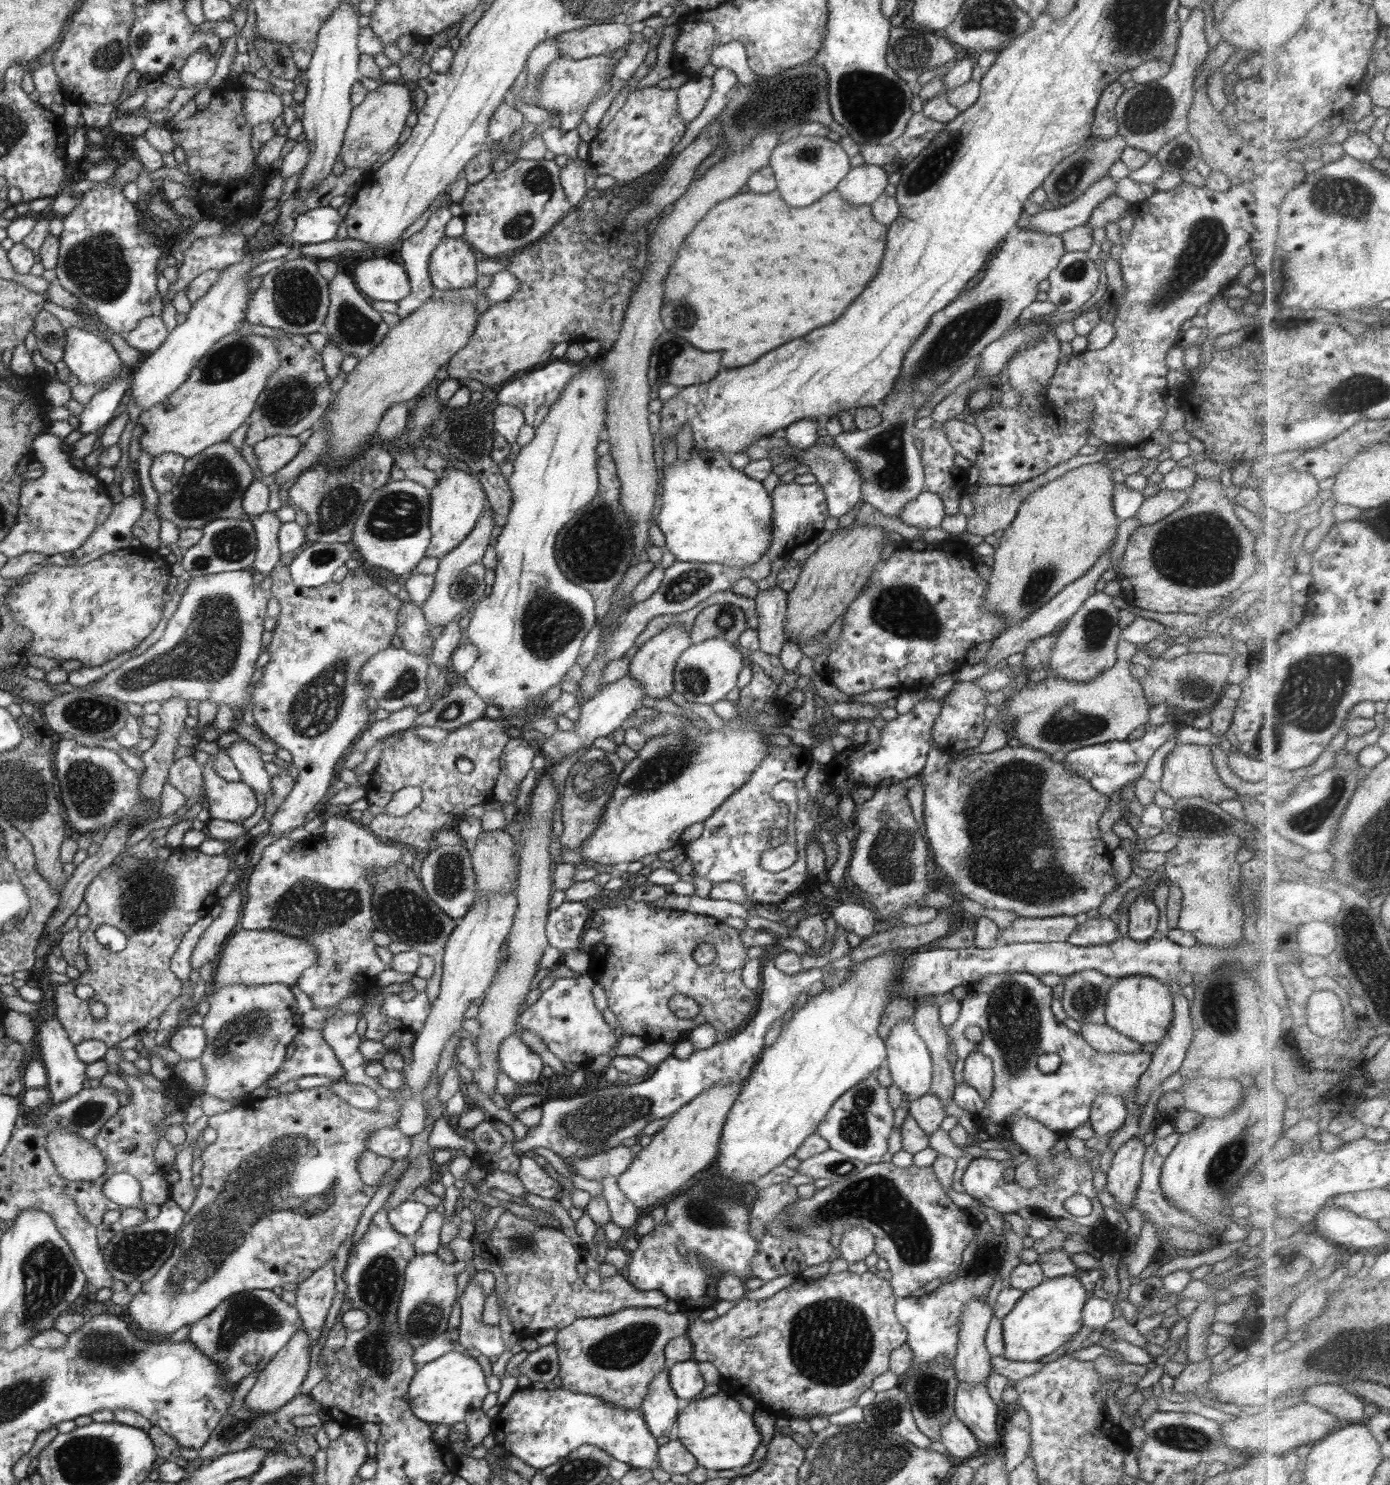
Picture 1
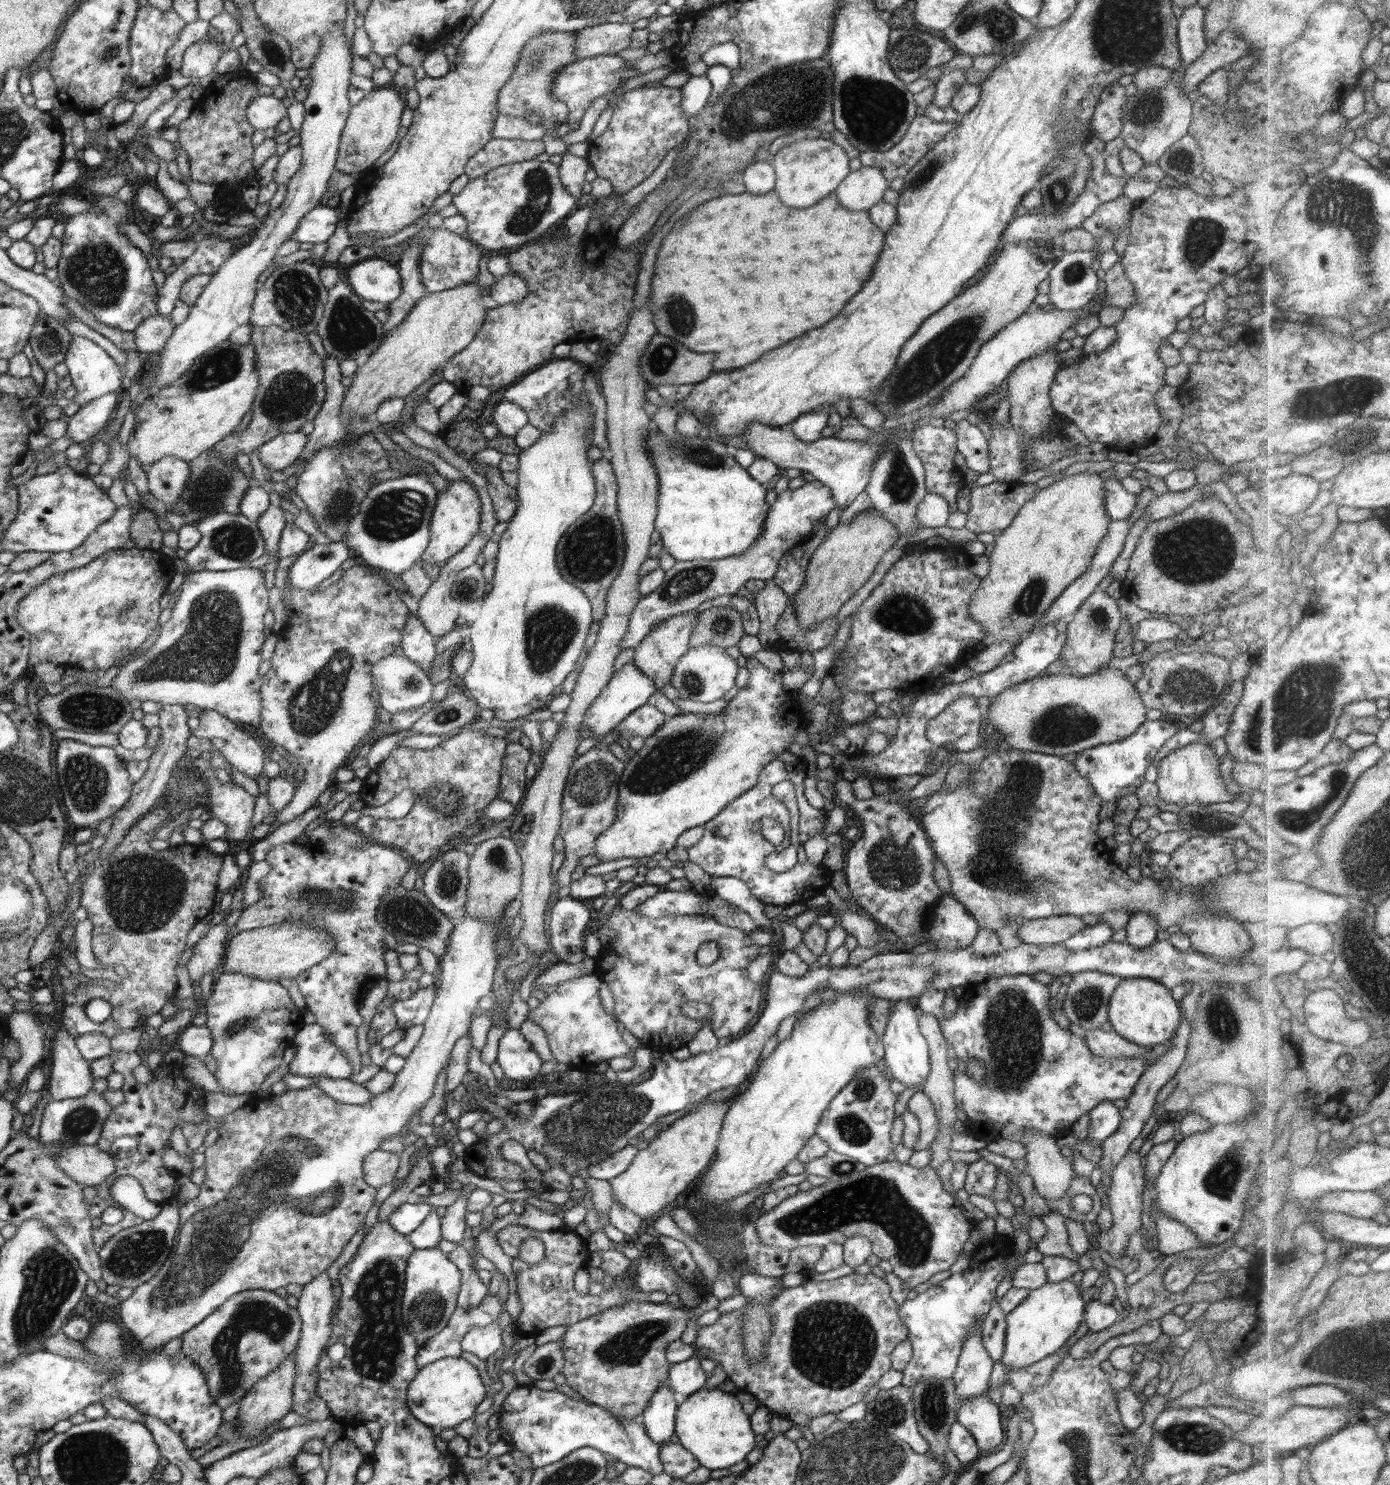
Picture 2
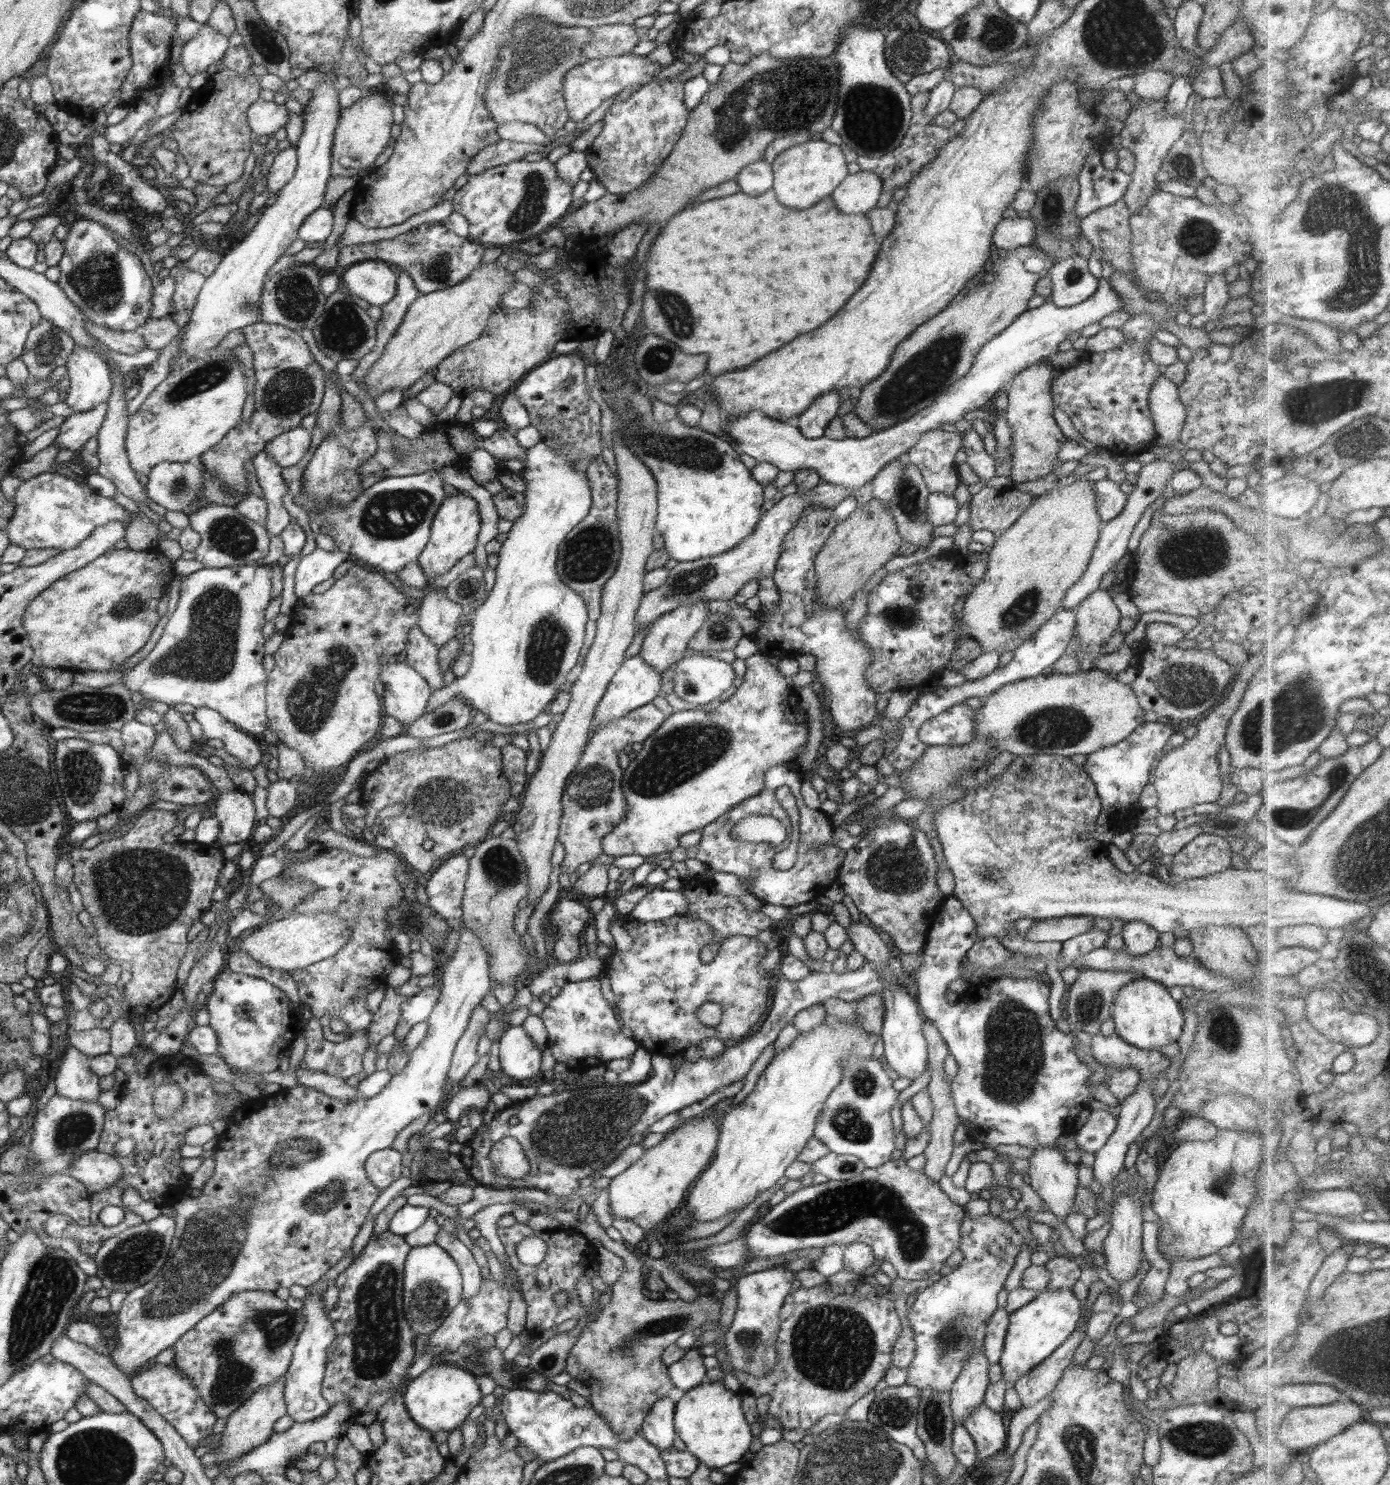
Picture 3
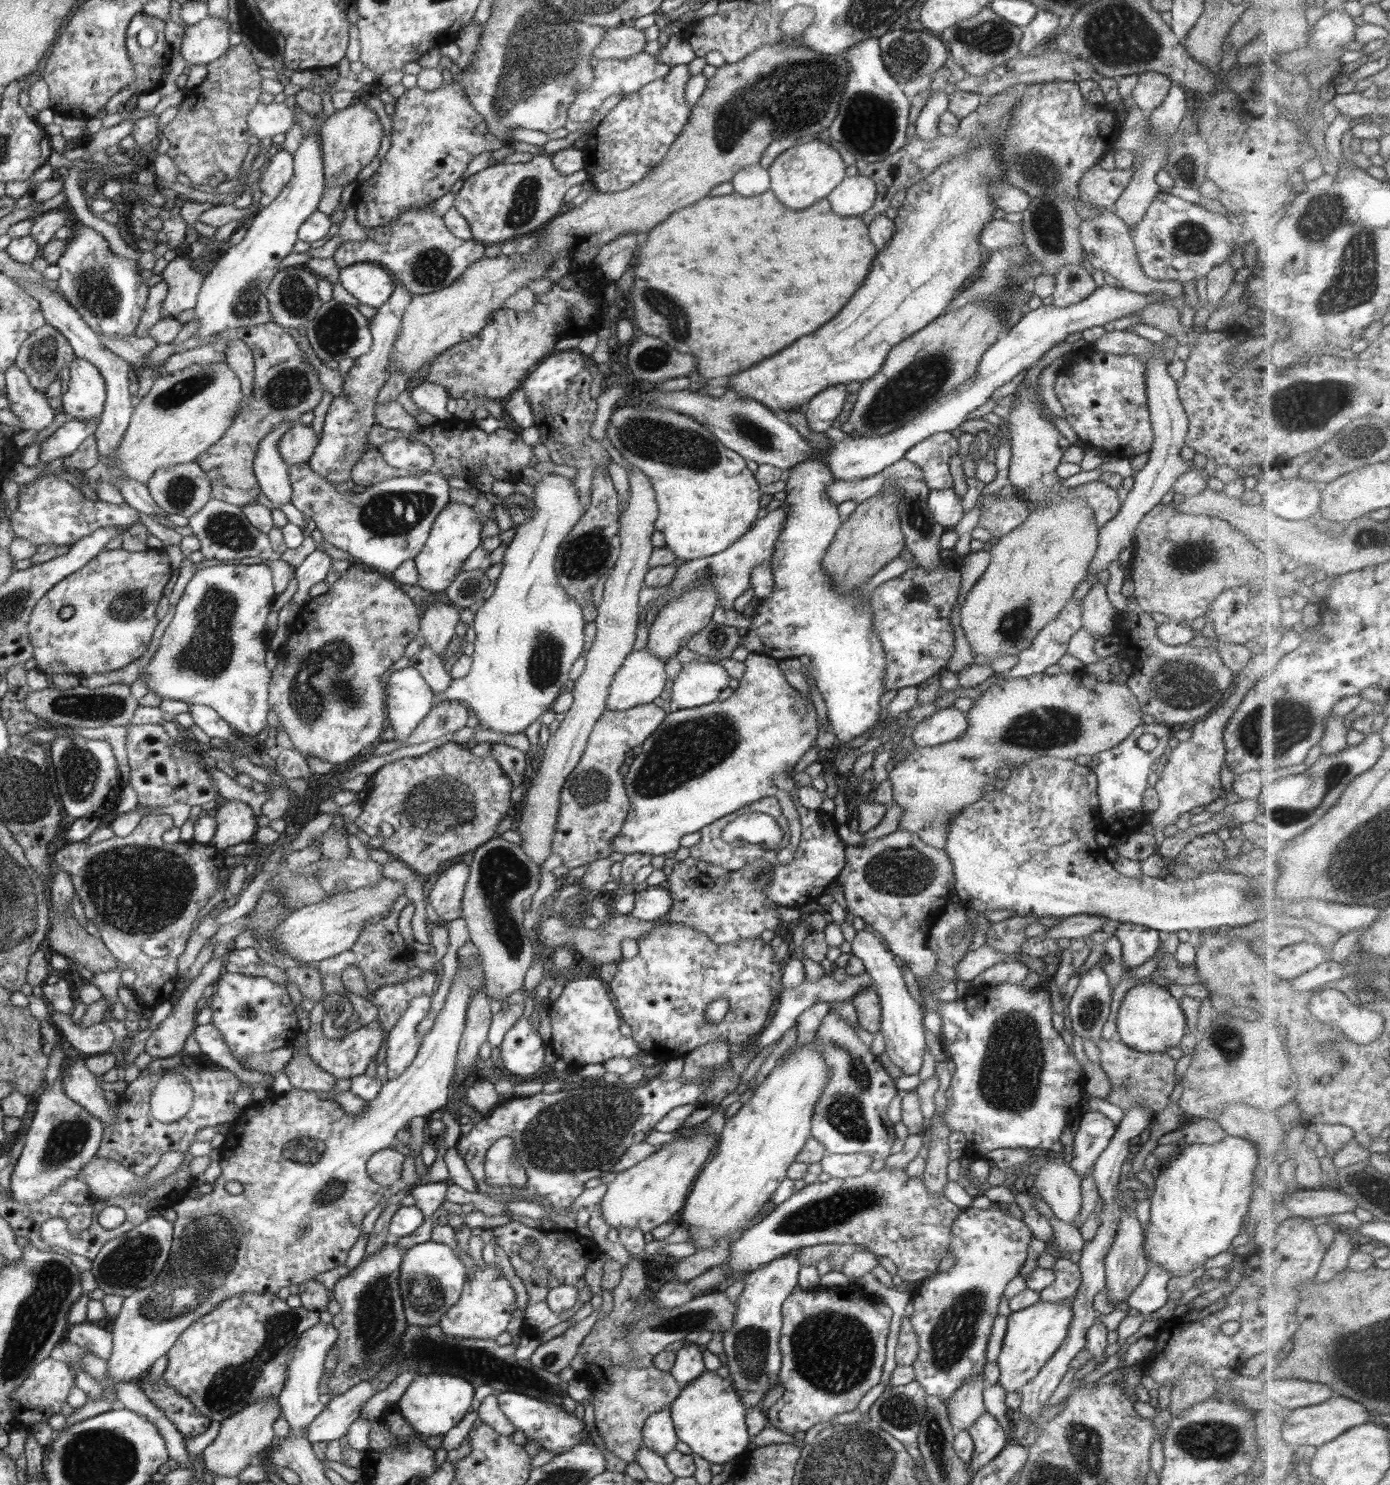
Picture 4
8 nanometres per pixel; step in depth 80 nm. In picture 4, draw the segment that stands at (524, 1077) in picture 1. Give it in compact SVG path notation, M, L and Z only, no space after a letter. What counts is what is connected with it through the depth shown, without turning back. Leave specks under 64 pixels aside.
M528 996L524 1001L524 1012L516 1024L506 1032L500 1044L501 1060L504 1068L512 1074L531 1076L544 1066L544 1048L539 1032L528 1021L534 1012L533 999Z

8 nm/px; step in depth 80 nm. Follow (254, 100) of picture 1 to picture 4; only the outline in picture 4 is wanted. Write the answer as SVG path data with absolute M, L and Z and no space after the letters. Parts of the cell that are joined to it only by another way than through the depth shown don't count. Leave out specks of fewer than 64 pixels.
M258 103L248 115L247 123L252 136L258 139L284 134L291 129L294 116L288 103Z

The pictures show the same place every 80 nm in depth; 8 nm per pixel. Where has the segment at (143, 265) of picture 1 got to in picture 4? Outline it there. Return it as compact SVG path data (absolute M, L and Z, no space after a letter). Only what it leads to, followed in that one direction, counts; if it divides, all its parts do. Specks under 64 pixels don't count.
M81 223L80 229L72 233L72 237L67 240L66 250L57 260L56 266L62 271L57 281L57 290L72 309L80 313L82 321L86 322L94 333L112 339L122 339L135 334L140 318L145 313L144 304L147 304L146 296L148 296L148 286L140 276L142 266L137 261L114 254L102 234Z

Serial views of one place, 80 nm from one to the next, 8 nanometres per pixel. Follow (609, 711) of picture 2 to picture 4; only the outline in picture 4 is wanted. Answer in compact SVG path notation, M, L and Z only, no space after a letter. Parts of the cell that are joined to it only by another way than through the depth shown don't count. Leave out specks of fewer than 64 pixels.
M648 647L633 650L614 675L607 698L607 710L628 710L633 706L652 703L657 696L662 694L662 690L669 688L670 681L664 665L665 662L651 653Z

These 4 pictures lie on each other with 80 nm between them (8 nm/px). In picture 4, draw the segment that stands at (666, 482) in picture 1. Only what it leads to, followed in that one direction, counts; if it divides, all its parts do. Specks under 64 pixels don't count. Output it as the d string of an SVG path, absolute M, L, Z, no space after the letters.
M628 405L612 412L605 436L622 458L649 478L658 505L655 530L664 534L666 548L672 550L676 558L689 561L718 554L730 548L756 522L763 491L755 474L748 469L747 460L726 448L705 426L692 418L672 410Z

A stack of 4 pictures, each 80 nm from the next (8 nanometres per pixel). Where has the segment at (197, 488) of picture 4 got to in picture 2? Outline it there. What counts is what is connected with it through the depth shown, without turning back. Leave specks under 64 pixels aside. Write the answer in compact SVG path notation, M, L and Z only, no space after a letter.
M175 456L161 458L147 469L149 492L154 498L162 500L168 510L179 502L183 495L189 482L190 471L191 464L181 458Z

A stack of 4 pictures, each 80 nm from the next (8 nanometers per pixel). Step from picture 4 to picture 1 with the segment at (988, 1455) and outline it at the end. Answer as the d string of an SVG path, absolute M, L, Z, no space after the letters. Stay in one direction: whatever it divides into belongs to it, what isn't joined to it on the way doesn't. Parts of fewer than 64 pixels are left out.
M986 1381L977 1386L958 1382L953 1404L955 1417L974 1433L982 1447L991 1446L1000 1438L996 1427L996 1403L989 1395Z

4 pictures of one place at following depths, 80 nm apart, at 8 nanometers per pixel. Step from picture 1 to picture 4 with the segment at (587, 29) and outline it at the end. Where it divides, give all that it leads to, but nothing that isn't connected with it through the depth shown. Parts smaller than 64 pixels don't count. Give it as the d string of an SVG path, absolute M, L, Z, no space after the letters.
M622 26L618 28L607 27L603 40L593 52L593 58L598 60L628 60L637 54L644 52L647 38L642 30L636 30L634 26Z

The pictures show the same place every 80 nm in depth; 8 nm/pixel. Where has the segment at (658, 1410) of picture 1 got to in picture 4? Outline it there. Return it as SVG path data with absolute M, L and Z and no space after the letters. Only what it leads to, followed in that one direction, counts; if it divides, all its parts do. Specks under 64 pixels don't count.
M667 1406L664 1410L650 1416L642 1427L643 1444L648 1450L662 1457L672 1452L679 1440L670 1413Z

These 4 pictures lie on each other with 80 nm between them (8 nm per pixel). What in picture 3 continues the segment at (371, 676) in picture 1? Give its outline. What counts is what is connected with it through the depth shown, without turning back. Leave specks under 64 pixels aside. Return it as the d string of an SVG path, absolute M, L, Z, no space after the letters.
M402 660L384 666L380 680L385 685L384 710L403 726L401 734L407 734L415 720L427 712L434 687L415 667Z

